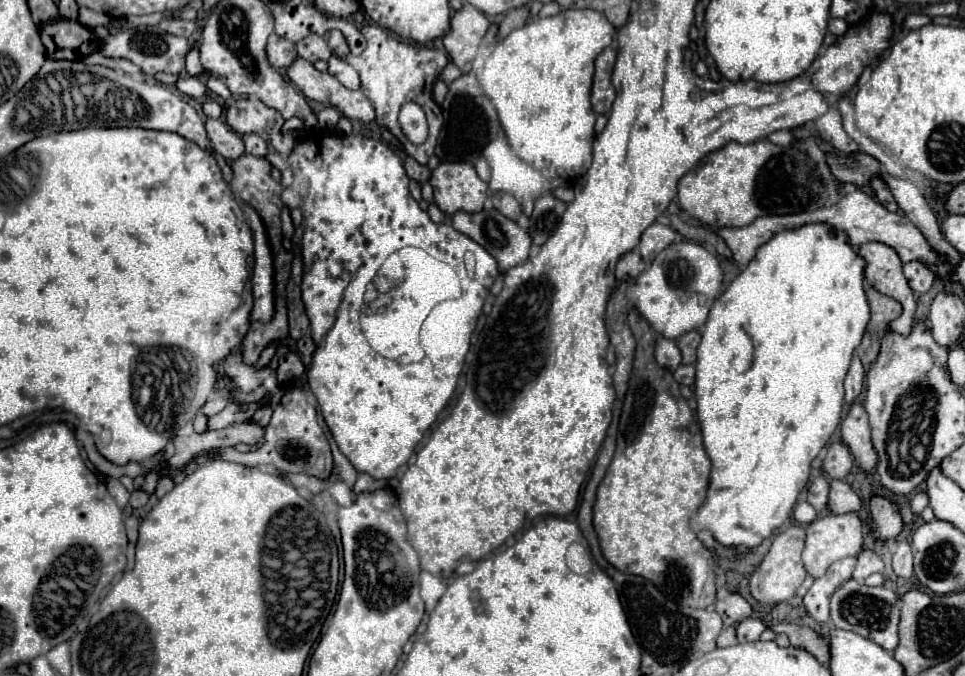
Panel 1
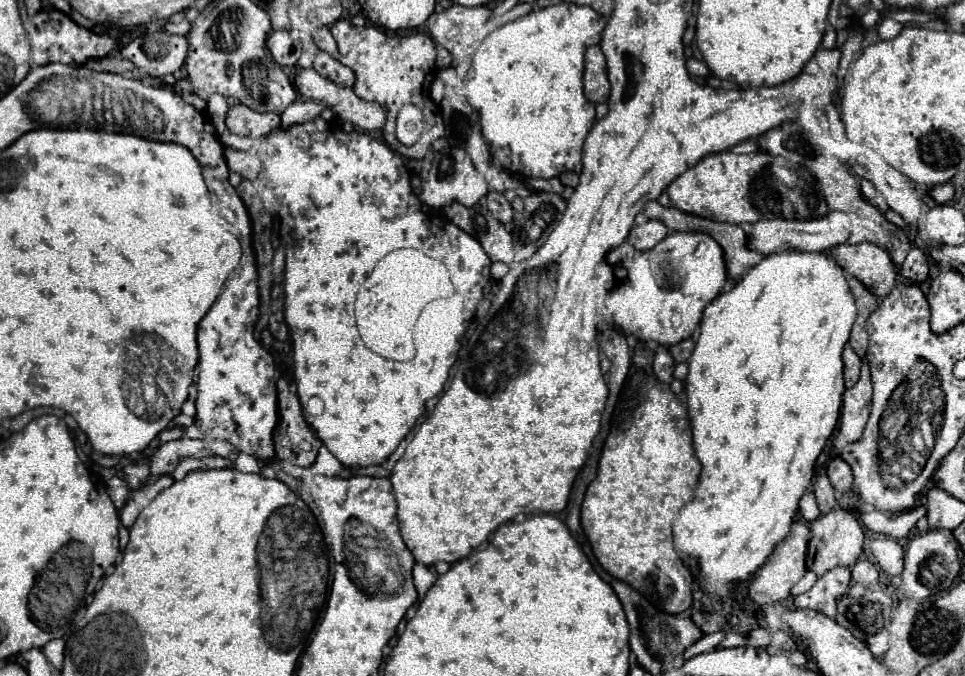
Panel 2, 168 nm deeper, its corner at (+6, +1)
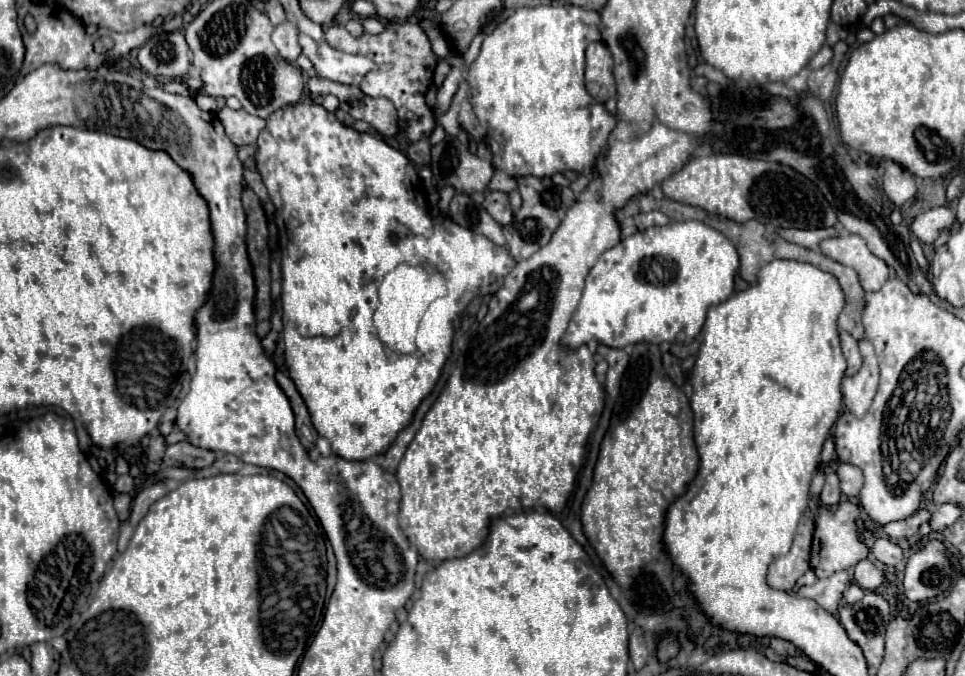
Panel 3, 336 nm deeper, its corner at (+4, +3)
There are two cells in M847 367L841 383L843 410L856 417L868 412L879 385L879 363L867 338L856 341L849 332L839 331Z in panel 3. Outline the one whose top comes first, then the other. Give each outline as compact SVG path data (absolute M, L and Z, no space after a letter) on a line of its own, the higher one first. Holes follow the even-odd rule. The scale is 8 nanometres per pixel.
M839 331L841 350L846 359L847 367L845 370L846 376L853 376L862 367L862 355L858 346L858 341L852 337L849 332Z
M867 338L858 341L862 367L853 376L844 376L841 383L843 410L856 417L868 412L879 385L879 363L875 349Z

